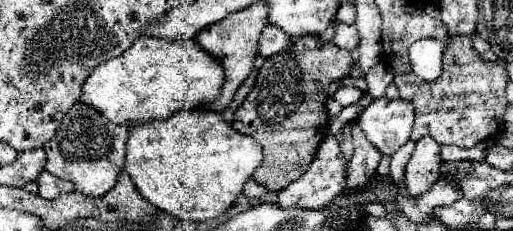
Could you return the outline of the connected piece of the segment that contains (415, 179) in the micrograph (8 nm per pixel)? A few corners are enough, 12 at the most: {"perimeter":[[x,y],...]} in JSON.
{"perimeter":[[416,142],[406,166],[406,190],[420,196],[438,180],[440,144]]}

